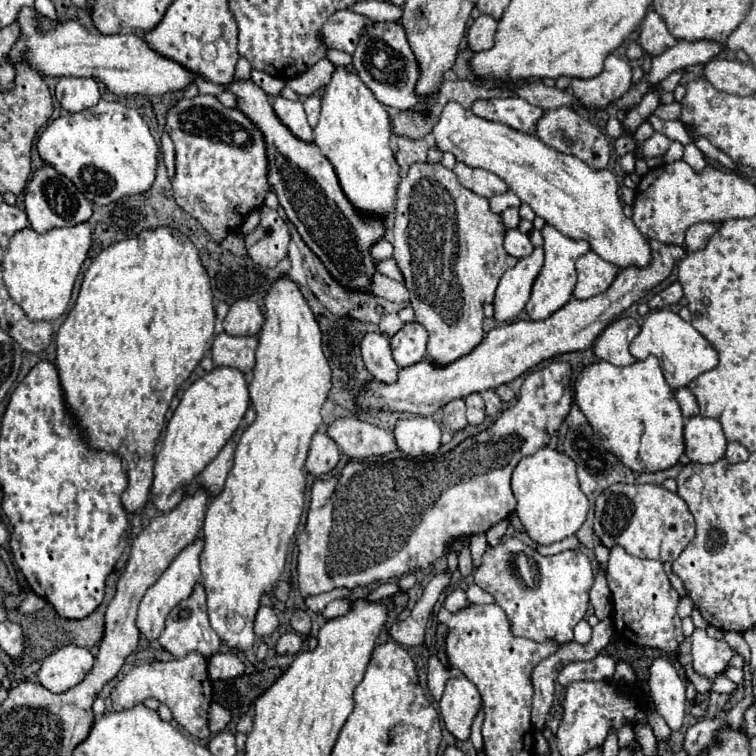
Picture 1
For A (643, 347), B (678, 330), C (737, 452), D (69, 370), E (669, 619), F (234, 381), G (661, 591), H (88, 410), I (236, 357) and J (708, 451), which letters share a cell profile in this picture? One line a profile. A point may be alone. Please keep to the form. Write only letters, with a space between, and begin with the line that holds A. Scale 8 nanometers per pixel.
A B
C
D H
E G
F
I
J

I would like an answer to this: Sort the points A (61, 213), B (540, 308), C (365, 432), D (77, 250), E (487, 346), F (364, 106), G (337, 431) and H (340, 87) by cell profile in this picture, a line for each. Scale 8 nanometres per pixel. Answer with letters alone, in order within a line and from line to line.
A
B
C G
D
E
F H

